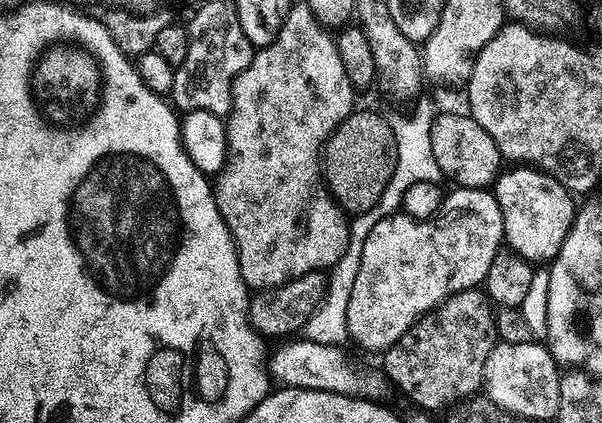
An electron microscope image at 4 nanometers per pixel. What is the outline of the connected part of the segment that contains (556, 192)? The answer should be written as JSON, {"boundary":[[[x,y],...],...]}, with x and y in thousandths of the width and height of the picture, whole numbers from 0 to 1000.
{"boundary":[[[897,416],[847,418],[831,452],[829,475],[839,518],[837,560],[887,641],[917,641],[932,626],[942,598],[952,537],[962,520],[945,468],[950,466],[930,440]]]}

